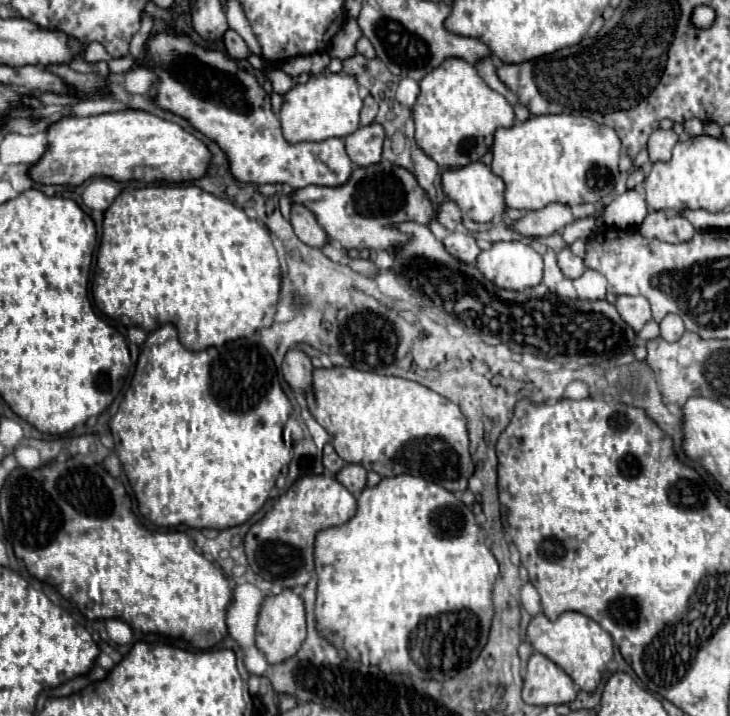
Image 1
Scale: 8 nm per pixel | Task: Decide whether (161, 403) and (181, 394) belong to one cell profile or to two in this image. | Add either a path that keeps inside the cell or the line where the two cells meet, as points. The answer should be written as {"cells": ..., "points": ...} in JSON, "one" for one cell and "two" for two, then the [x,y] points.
{"cells":"one","points":[[164,396]]}

